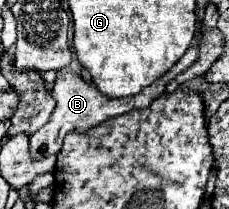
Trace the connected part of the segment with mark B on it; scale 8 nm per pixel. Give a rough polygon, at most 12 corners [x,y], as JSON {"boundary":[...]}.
{"boundary":[[200,34],[162,78],[110,98],[76,72],[58,74],[56,110],[30,138],[34,160],[58,154],[70,130],[148,108],[198,60]]}

